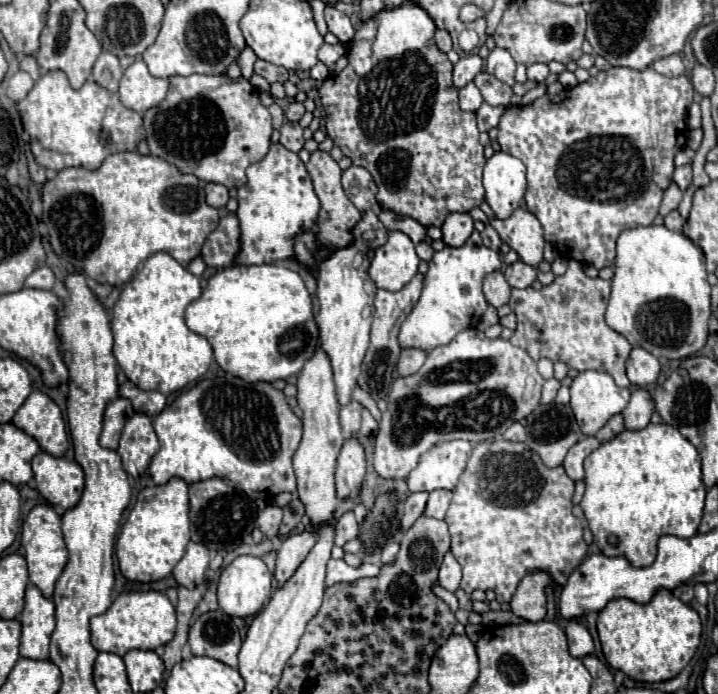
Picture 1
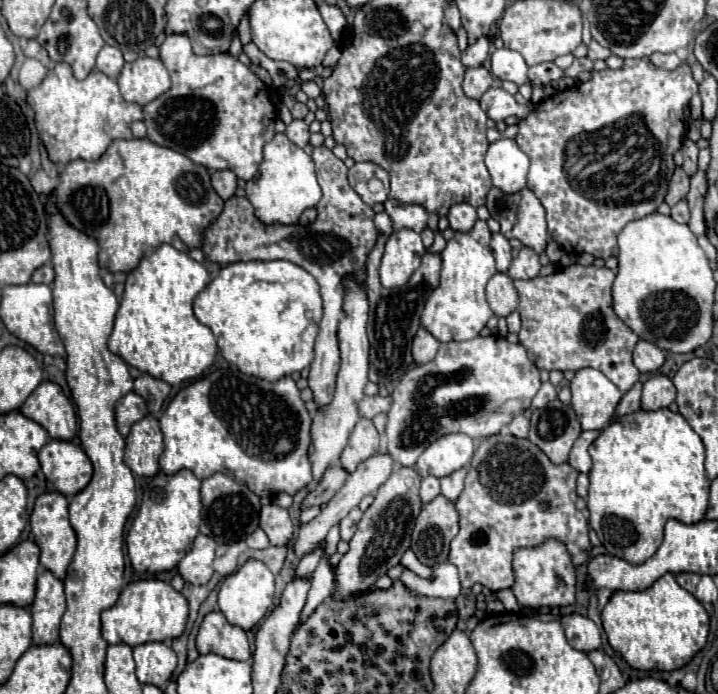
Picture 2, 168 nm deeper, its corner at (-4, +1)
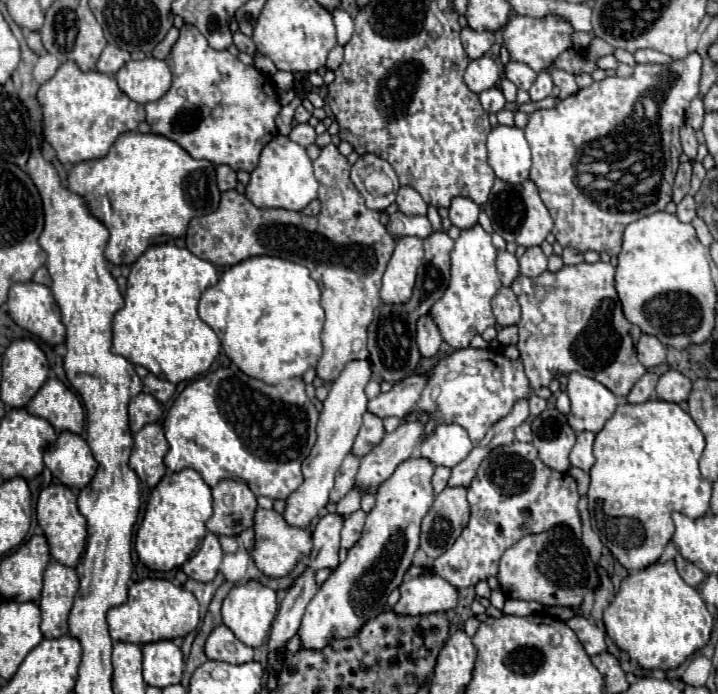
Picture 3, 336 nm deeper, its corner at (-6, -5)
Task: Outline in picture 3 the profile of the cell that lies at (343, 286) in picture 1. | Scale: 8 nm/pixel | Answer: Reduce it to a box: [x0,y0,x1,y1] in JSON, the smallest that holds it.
[284,361,370,527]

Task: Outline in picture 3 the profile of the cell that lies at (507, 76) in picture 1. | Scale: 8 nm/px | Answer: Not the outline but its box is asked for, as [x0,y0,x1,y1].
[506,61,538,91]

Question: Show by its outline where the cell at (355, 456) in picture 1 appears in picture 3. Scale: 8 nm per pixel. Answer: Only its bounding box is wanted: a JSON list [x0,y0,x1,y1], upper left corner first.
[352,413,384,457]

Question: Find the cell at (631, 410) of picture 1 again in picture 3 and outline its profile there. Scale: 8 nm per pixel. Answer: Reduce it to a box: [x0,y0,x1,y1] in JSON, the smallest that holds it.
[656,369,692,403]

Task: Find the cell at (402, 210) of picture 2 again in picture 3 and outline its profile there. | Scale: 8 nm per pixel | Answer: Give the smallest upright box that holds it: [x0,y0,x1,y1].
[396,185,428,215]

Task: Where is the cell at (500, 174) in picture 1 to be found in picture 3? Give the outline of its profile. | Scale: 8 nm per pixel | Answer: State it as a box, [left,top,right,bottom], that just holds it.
[488,125,530,183]

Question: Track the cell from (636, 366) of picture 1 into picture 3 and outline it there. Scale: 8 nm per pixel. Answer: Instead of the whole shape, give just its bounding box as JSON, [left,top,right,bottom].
[636,333,666,369]

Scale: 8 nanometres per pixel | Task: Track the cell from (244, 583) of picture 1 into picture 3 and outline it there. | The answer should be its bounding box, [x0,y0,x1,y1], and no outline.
[222,581,278,647]

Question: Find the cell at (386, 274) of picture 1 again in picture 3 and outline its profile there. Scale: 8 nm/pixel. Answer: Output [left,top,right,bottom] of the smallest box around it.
[380,237,424,303]

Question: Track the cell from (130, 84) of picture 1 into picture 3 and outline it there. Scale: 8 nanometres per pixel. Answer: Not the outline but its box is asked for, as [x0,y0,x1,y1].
[116,57,172,103]

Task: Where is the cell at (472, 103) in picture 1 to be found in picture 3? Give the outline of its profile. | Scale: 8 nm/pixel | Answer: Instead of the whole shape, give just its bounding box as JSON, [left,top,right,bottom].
[464,55,500,93]

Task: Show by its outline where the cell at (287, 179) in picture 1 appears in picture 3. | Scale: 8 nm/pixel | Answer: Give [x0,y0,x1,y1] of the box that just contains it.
[246,135,318,211]

